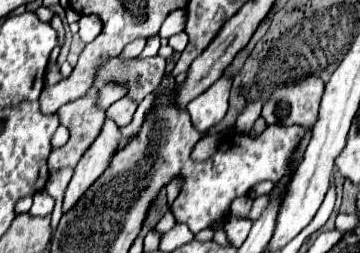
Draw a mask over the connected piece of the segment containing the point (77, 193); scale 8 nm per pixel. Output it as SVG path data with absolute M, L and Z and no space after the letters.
M154 92L145 97L145 99L138 105L133 121L131 121L129 127L117 127L113 119L105 119L99 137L91 143L91 147L83 153L83 157L79 159L79 163L77 163L77 167L75 167L75 175L73 175L73 179L71 179L71 183L69 183L67 191L65 191L63 211L69 211L69 209L79 201L79 197L81 197L81 195L95 183L95 179L107 169L107 165L109 165L109 161L111 161L111 155L115 155L115 151L119 151L119 149L123 149L125 143L139 131L139 127L142 127L145 116L155 104L155 99L157 99L157 96Z

